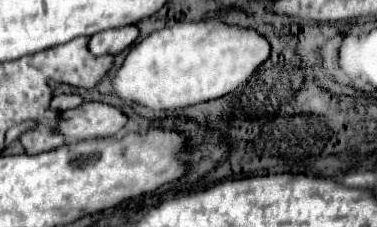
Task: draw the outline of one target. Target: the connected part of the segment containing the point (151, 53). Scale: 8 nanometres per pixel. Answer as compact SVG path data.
M218 18L198 22L178 22L170 28L152 32L148 38L130 48L130 54L126 56L122 68L116 70L114 74L114 94L126 102L138 102L152 110L174 110L214 100L242 86L256 72L256 68L270 58L270 50L272 50L270 42L254 28L228 26Z

